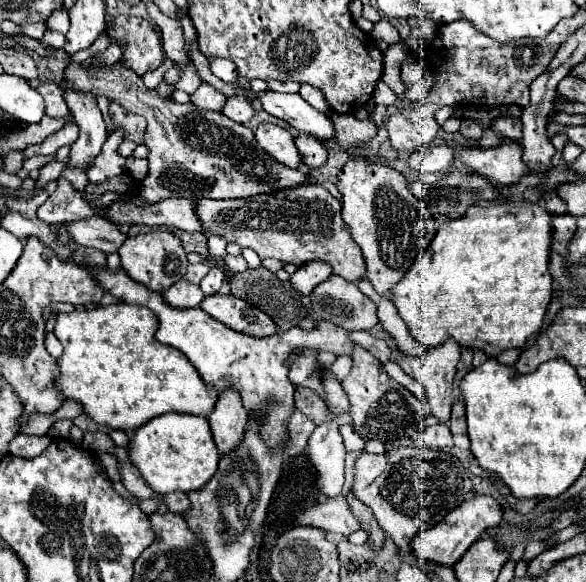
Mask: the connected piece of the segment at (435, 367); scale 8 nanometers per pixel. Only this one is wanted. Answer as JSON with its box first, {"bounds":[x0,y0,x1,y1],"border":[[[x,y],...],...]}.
{"bounds":[417,338,461,422],"border":[[[449,338],[439,346],[423,348],[419,354],[423,358],[423,368],[417,380],[425,386],[429,410],[439,422],[447,422],[451,414],[451,390],[459,350],[461,346]]]}

